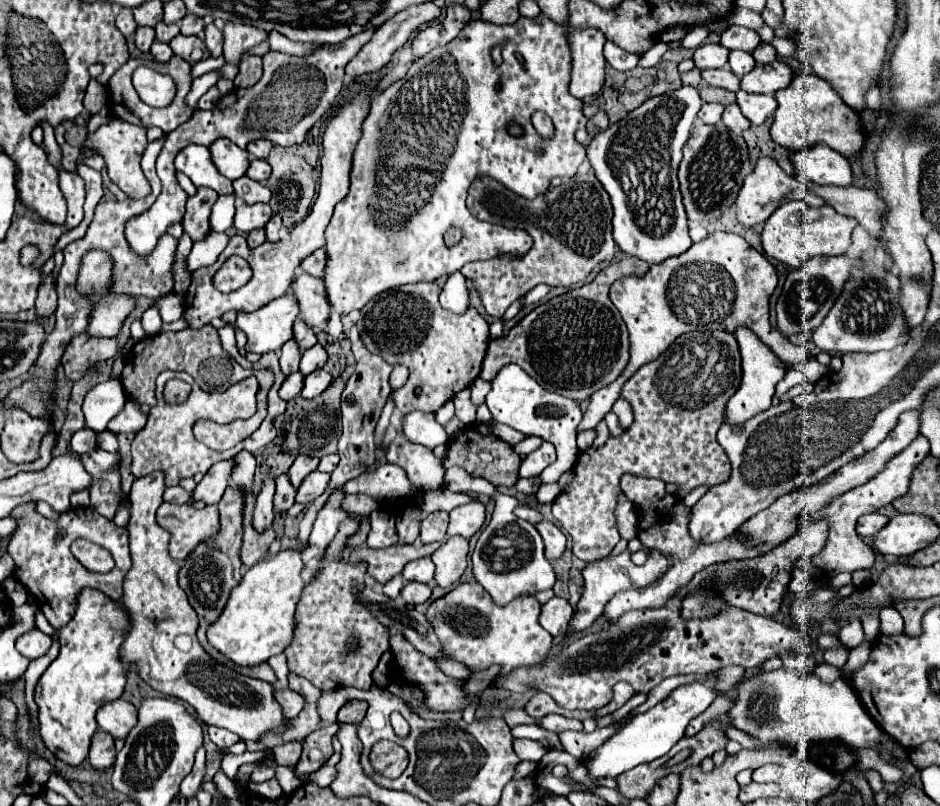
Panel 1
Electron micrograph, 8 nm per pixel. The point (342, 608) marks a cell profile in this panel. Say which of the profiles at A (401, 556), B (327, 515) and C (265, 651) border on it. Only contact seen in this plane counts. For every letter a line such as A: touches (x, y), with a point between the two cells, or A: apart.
A: touches (357, 561)
B: touches (336, 534)
C: touches (295, 617)

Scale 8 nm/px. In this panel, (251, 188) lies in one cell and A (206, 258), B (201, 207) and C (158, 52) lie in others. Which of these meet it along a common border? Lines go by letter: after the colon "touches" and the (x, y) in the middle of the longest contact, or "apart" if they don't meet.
A: apart
B: apart
C: apart

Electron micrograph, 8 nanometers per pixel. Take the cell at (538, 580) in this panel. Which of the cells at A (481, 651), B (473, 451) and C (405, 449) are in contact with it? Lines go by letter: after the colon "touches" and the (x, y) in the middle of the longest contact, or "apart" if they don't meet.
A: touches (492, 598)
B: touches (472, 474)
C: touches (443, 477)

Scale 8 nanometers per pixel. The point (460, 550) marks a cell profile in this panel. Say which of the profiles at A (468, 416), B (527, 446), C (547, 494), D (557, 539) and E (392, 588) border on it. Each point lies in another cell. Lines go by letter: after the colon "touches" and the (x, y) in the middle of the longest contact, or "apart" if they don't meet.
A: apart
B: apart
C: apart
D: apart
E: apart

